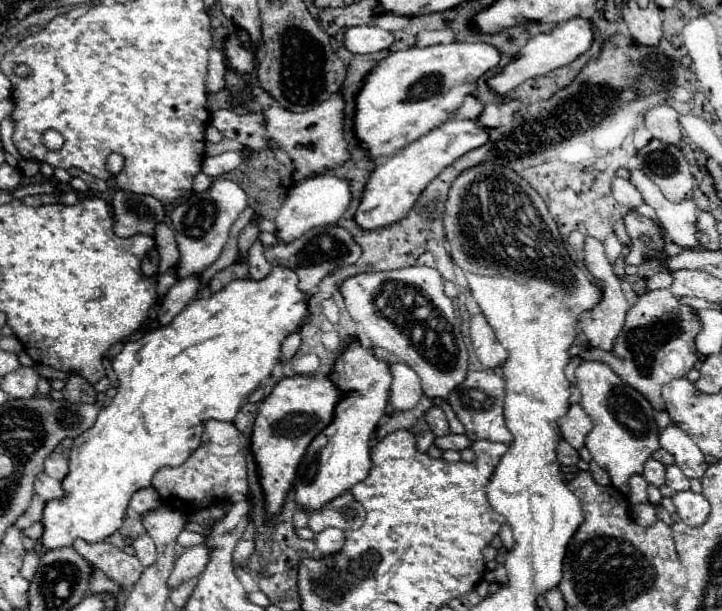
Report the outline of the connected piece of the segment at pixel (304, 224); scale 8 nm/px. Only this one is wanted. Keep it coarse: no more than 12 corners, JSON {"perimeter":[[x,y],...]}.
{"perimeter":[[318,174],[292,188],[276,220],[282,242],[334,224],[350,180]]}

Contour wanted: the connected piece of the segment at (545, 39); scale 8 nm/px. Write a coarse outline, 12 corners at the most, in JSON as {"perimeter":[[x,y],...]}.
{"perimeter":[[592,20],[534,36],[488,86],[510,94],[574,62],[594,42]]}

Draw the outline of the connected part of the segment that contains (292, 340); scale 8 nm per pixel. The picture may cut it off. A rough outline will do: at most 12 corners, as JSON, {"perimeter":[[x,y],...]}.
{"perimeter":[[294,332],[284,340],[282,354],[288,360],[296,356],[302,344],[300,334]]}

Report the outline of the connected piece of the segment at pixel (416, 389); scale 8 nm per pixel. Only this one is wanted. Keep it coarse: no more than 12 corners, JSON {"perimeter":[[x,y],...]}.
{"perimeter":[[390,364],[392,408],[412,410],[424,396],[418,374]]}

